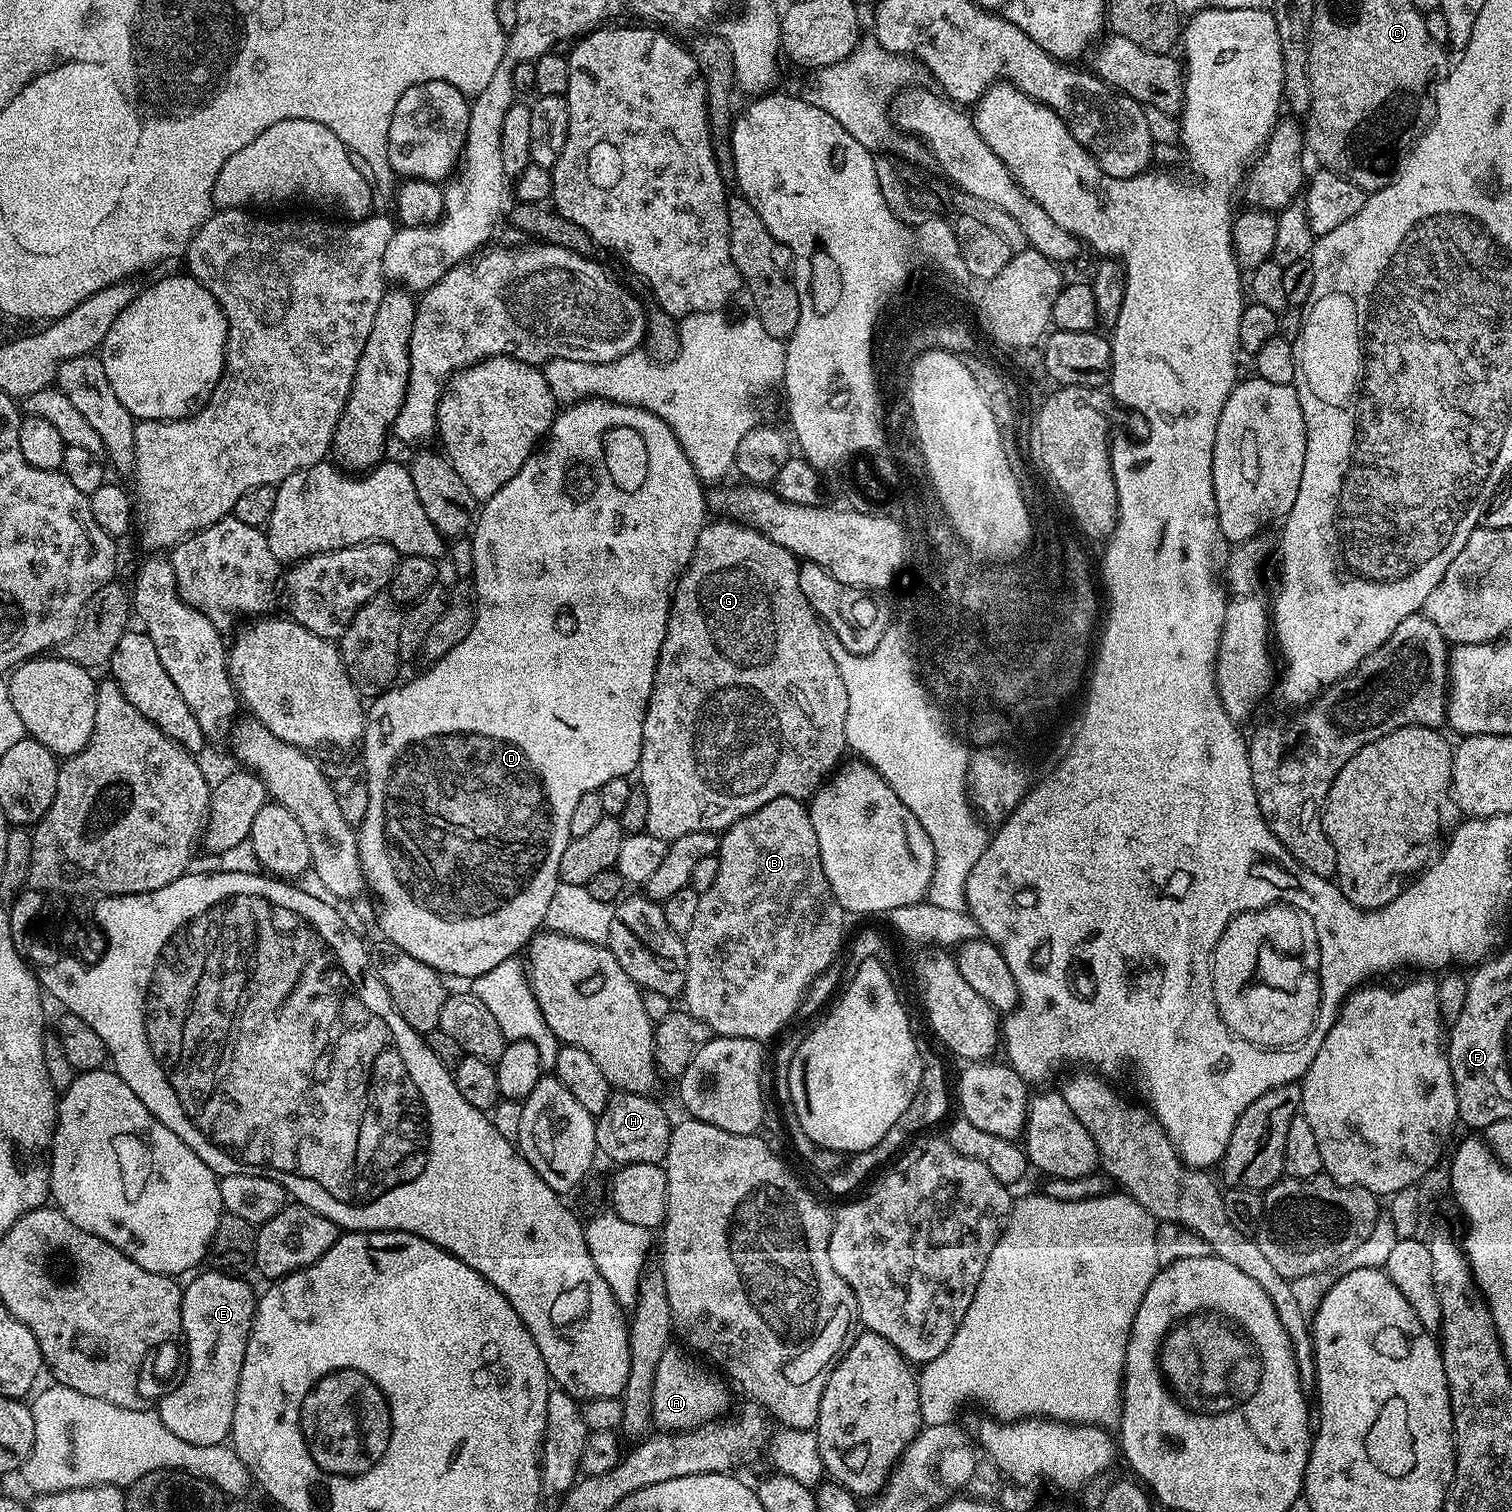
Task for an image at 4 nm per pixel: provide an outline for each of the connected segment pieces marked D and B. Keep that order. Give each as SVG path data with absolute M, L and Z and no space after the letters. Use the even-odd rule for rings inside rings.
M595 398L579 400L577 404L567 405L557 415L546 439L532 453L532 457L522 466L522 470L518 470L518 474L514 474L514 478L510 478L510 482L506 482L506 486L502 486L502 490L498 490L498 494L483 501L474 520L474 531L470 536L472 561L474 562L472 580L474 581L474 607L476 609L476 617L472 623L470 634L466 634L466 638L462 638L462 642L458 642L458 646L454 646L454 650L450 650L439 660L429 663L427 665L429 668L421 676L406 681L404 685L401 683L399 686L381 691L377 695L380 697L373 704L369 703L366 708L367 716L362 741L362 749L364 748L362 779L368 785L368 801L366 802L366 814L358 826L356 842L360 865L364 871L364 883L370 892L380 899L380 904L384 907L380 912L380 928L384 931L381 932L383 939L394 942L394 946L406 950L406 954L410 954L410 958L418 958L418 962L426 962L426 966L430 966L435 972L441 973L445 977L468 976L467 978L475 978L486 974L486 970L494 970L494 966L498 966L498 962L506 962L506 958L516 956L519 953L519 948L520 951L527 949L528 941L541 931L546 918L546 910L550 906L550 898L554 898L554 890L560 883L558 862L562 862L562 850L566 850L569 840L572 839L570 814L574 814L574 806L578 803L578 798L582 798L582 794L587 792L595 792L597 788L610 782L610 778L631 777L637 771L642 750L644 715L648 712L650 694L654 686L656 659L662 650L662 642L666 638L666 626L668 625L668 615L672 609L674 585L680 579L680 575L688 569L688 564L696 549L698 536L702 534L709 516L710 509L706 499L705 485L702 483L700 475L697 474L696 467L690 462L690 458L686 458L678 438L674 438L674 430L670 430L670 426L666 426L666 422L662 418L650 414L650 410Z
M789 796L774 798L774 802L766 802L766 806L734 822L729 828L724 829L720 836L718 855L720 858L718 878L714 878L714 886L710 886L710 890L700 893L696 917L688 933L683 936L688 959L686 986L682 993L683 1007L691 1016L698 1018L698 1022L707 1026L709 1033L767 1042L771 1036L779 1037L789 1027L788 1019L799 1013L808 989L829 966L837 963L836 955L839 954L840 943L844 940L846 913L844 907L834 898L830 890L830 882L826 882L826 870L822 870L822 858L818 854L818 834L814 834L814 822L810 822L810 814L803 800L795 800Z

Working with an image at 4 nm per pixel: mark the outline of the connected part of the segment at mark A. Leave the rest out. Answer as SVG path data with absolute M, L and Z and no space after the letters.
M676 1346L668 1347L666 1354L662 1354L662 1359L658 1362L658 1374L654 1374L652 1422L660 1430L684 1432L688 1428L697 1428L712 1420L721 1419L727 1413L724 1411L728 1408L729 1385L723 1379L720 1381L715 1376L715 1371L707 1372L699 1364L699 1359L684 1352L679 1352Z

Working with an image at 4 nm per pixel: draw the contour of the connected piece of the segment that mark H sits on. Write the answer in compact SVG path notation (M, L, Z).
M613 1091L606 1106L600 1109L596 1122L596 1147L599 1155L613 1160L613 1165L660 1164L670 1146L673 1121L668 1121L664 1108L651 1095Z

